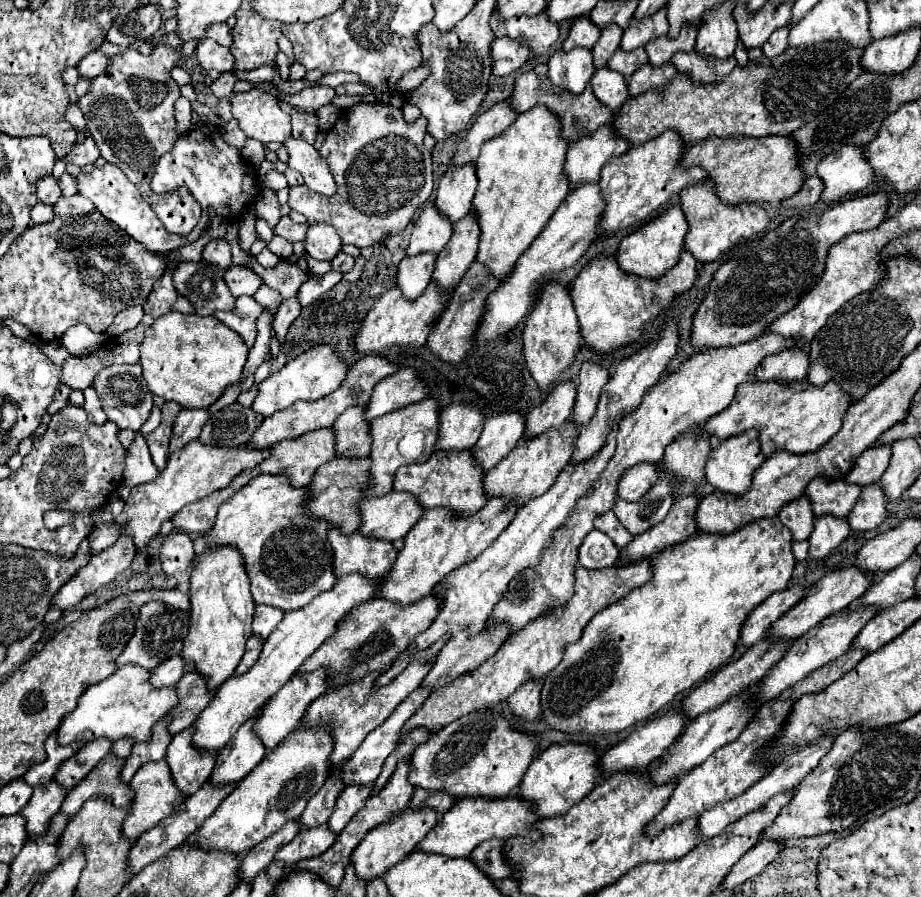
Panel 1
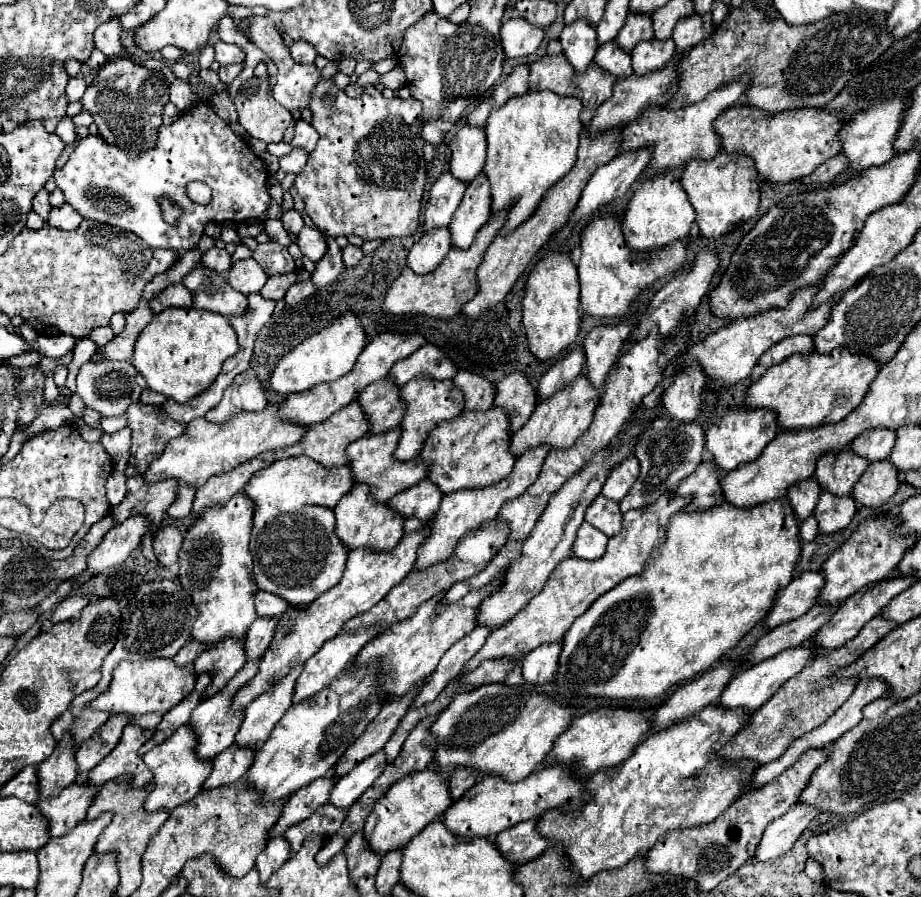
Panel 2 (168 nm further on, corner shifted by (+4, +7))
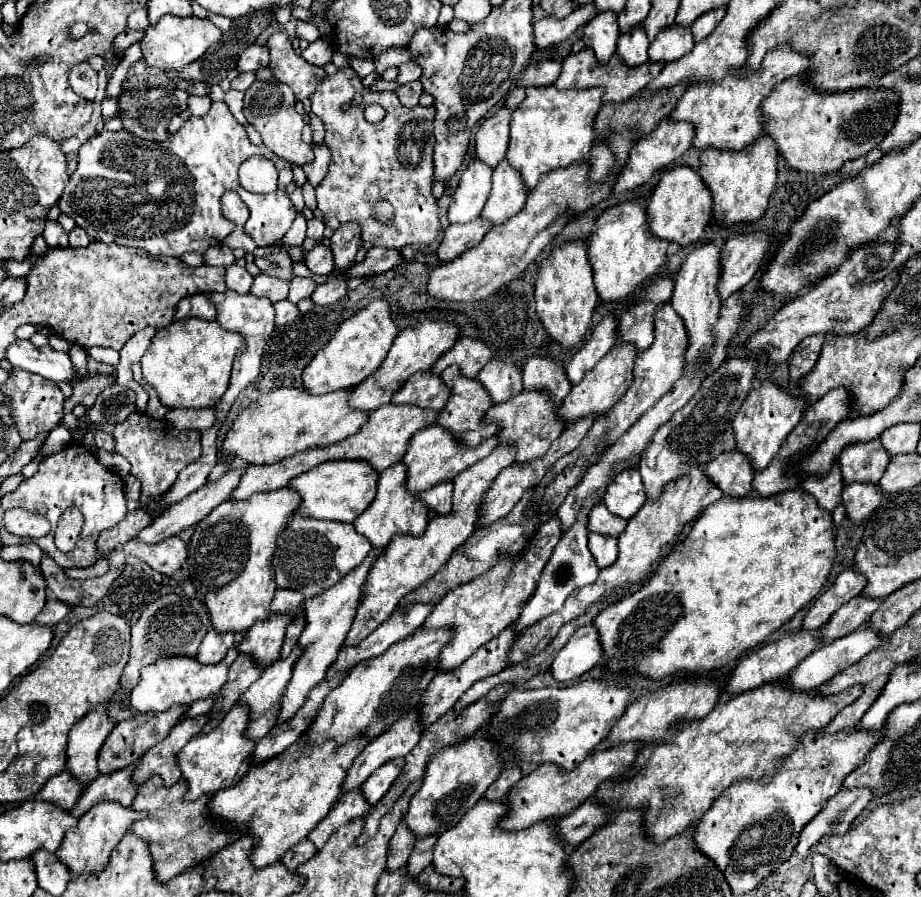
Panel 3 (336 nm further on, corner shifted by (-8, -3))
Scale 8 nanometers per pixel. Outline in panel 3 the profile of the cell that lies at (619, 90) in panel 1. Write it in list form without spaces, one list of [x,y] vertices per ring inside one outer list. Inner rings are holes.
[[[632,27],[632,31],[620,35],[618,39],[618,55],[624,59],[624,63],[628,63],[630,67],[642,65],[648,61],[648,37],[644,35],[644,27]]]

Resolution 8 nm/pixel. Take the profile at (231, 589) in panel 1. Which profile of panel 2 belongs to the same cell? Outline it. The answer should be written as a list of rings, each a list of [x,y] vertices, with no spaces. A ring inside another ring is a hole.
[[[234,495],[226,507],[210,509],[200,515],[184,537],[184,545],[178,553],[178,579],[198,611],[192,627],[192,639],[198,643],[214,647],[226,637],[242,639],[248,625],[258,617],[254,611],[254,595],[258,589],[252,581],[252,557],[248,551],[250,531],[252,503],[244,495]]]

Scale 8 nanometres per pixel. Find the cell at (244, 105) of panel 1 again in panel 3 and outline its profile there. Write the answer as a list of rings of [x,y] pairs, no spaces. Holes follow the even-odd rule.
[[[268,79],[268,81],[256,81],[246,93],[244,93],[244,115],[250,125],[256,127],[256,131],[262,135],[262,141],[268,149],[272,149],[280,159],[304,167],[314,159],[312,145],[302,141],[302,127],[304,119],[294,109],[294,93],[288,85]]]

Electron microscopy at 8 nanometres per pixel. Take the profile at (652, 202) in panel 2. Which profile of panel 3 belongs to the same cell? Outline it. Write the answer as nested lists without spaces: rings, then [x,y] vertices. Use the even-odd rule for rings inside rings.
[[[678,165],[664,171],[662,179],[654,187],[654,193],[648,201],[646,213],[648,213],[648,225],[658,239],[674,241],[686,247],[700,239],[704,227],[712,219],[712,193],[694,169]]]

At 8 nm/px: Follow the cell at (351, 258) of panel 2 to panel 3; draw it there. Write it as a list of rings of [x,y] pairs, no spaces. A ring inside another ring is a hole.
[[[372,247],[366,253],[366,259],[362,263],[352,265],[348,271],[352,277],[366,277],[366,275],[376,275],[390,271],[402,263],[402,255],[398,249],[386,249],[386,247]]]

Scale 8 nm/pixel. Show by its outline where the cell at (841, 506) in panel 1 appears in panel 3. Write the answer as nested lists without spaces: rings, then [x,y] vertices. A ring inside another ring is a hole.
[[[880,439],[866,441],[866,443],[864,441],[850,443],[838,455],[844,483],[854,483],[854,481],[878,483],[882,473],[886,471],[888,461],[890,461],[890,455],[882,447]]]

